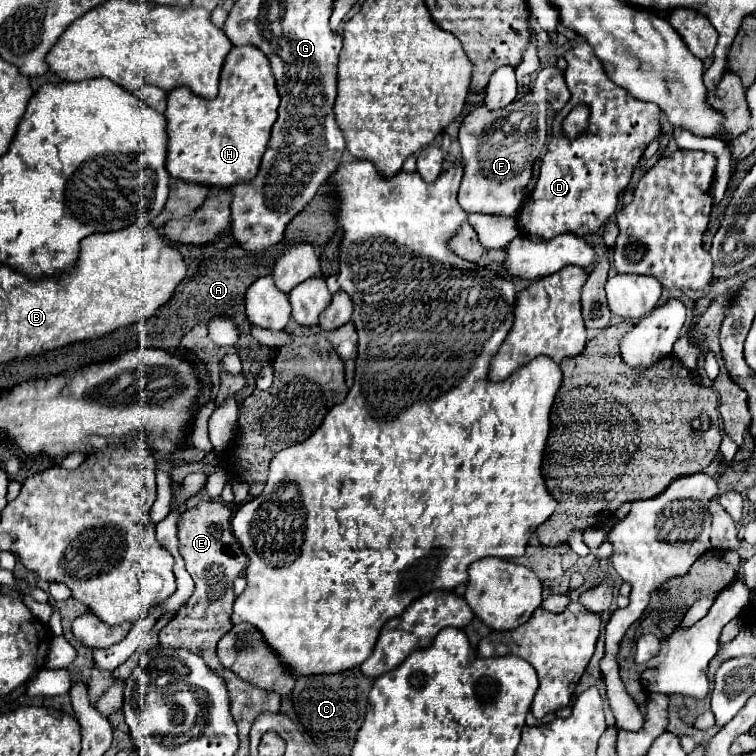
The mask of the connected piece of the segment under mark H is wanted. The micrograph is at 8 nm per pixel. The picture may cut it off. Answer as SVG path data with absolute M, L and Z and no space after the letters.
M252 45L246 47L232 47L226 55L222 73L220 73L220 93L216 99L208 101L186 87L176 87L168 93L168 157L166 157L166 169L170 177L182 179L188 183L200 183L208 187L220 187L228 189L240 181L250 181L256 177L260 159L266 151L270 129L276 121L276 109L280 105L280 97L276 91L276 81L270 69L270 63L266 55Z

